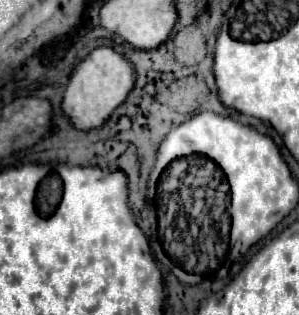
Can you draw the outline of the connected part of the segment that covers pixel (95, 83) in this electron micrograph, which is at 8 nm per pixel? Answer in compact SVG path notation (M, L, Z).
M97 48L75 68L63 94L61 110L69 118L69 124L73 128L83 132L99 130L123 104L131 88L133 88L133 66L113 48Z

